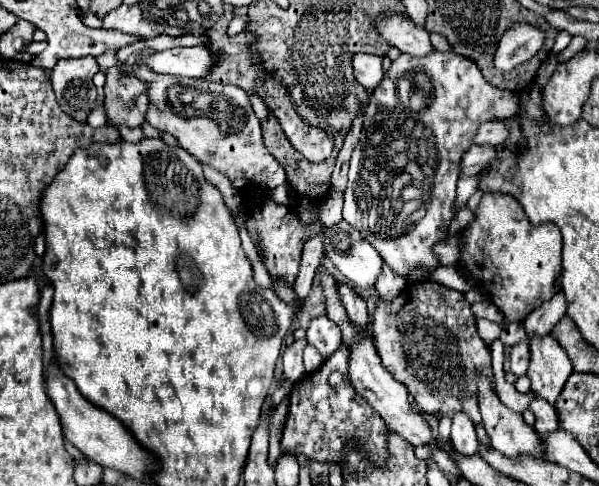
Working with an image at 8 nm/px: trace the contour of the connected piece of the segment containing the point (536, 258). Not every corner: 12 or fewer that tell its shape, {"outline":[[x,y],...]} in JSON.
{"outline":[[484,193],[460,267],[524,321],[556,293],[562,237]]}

